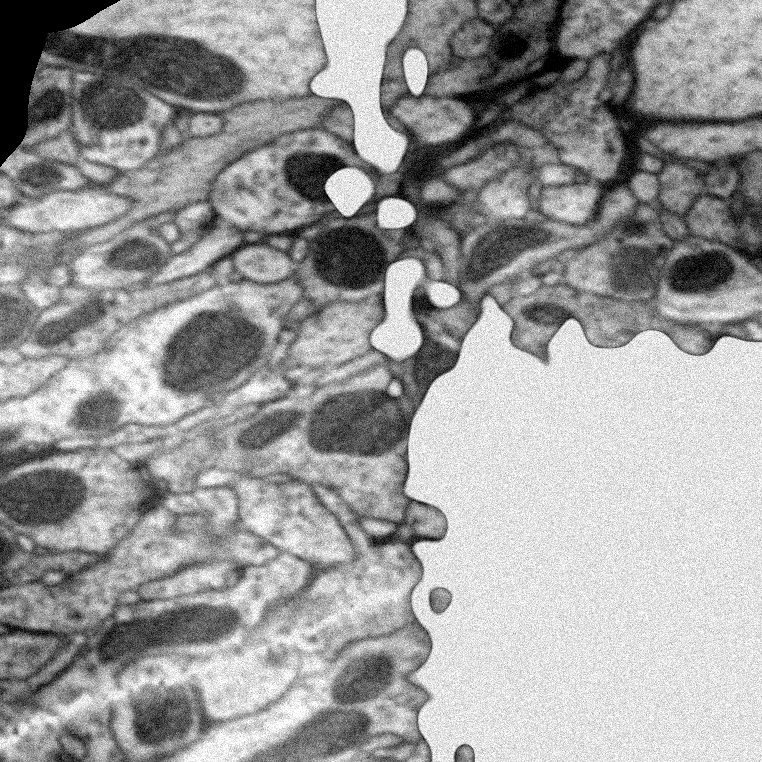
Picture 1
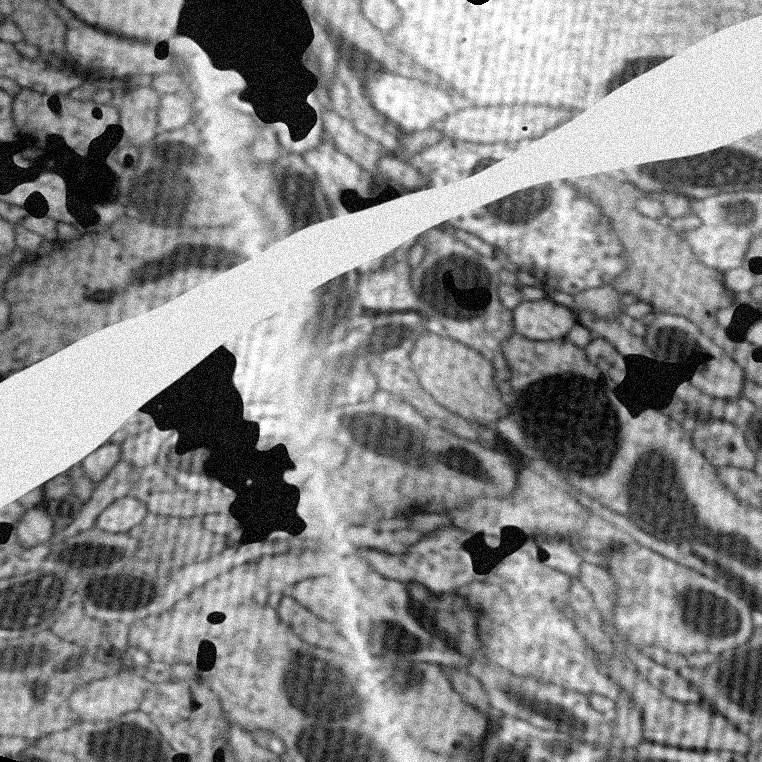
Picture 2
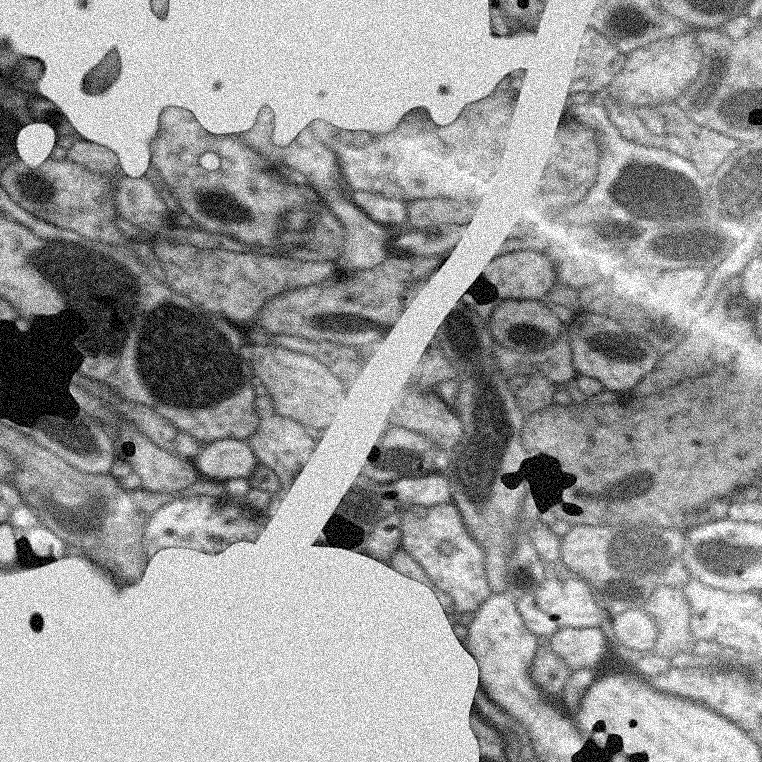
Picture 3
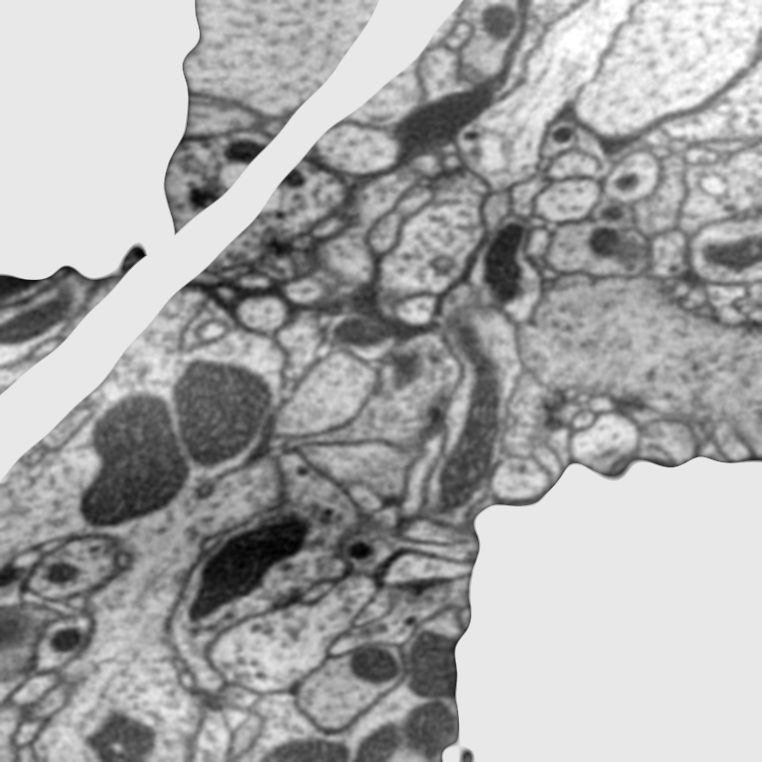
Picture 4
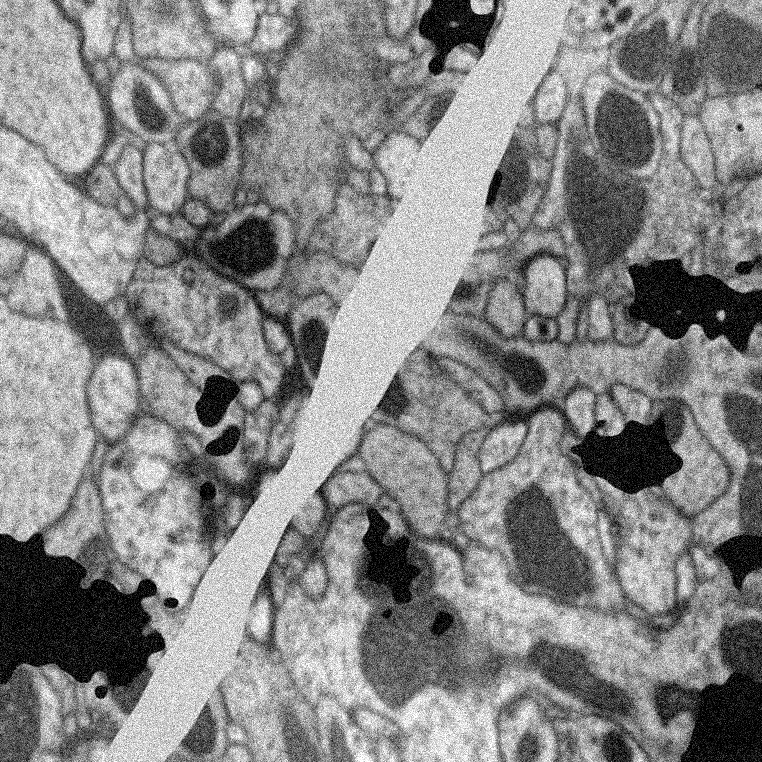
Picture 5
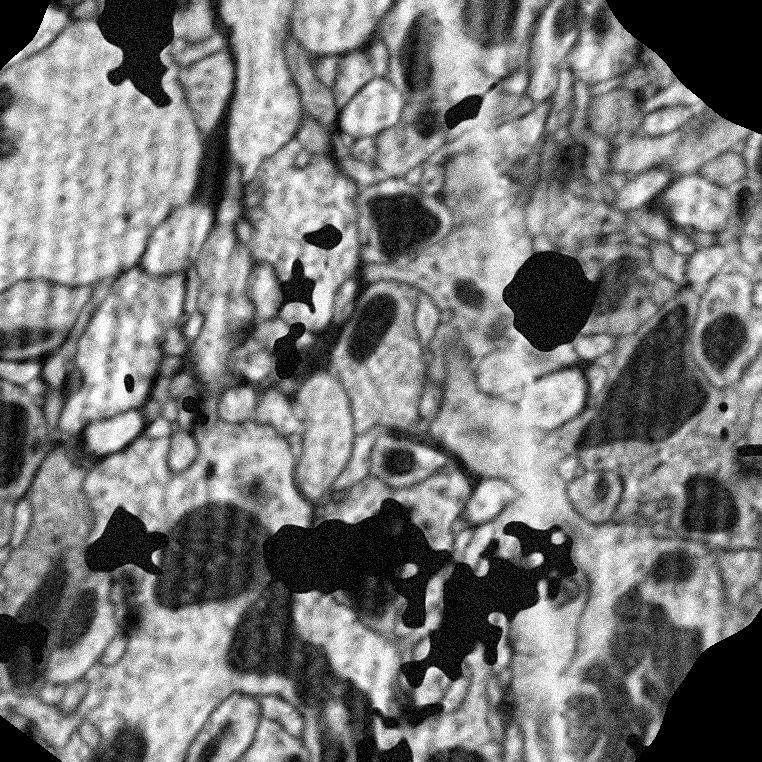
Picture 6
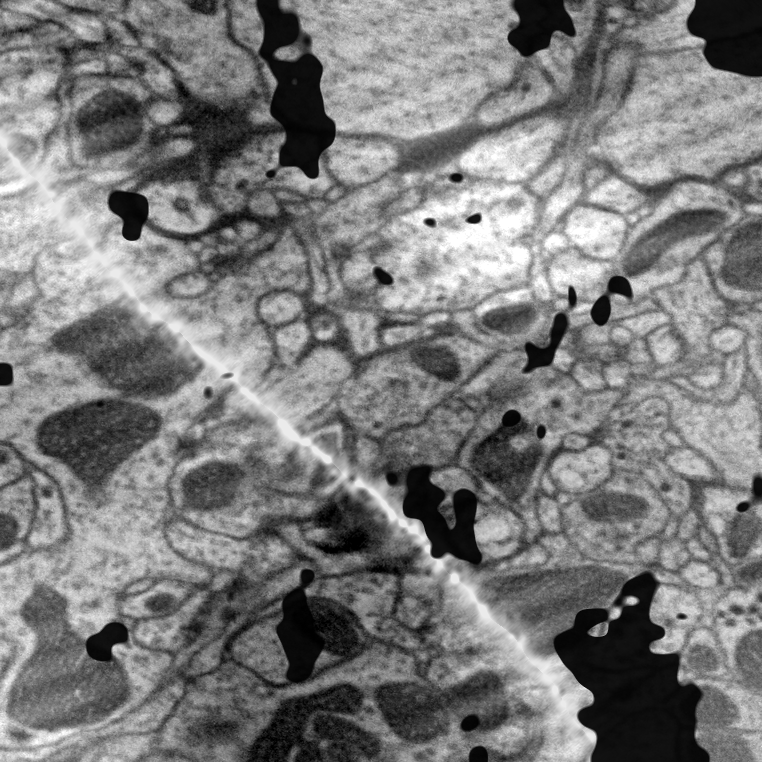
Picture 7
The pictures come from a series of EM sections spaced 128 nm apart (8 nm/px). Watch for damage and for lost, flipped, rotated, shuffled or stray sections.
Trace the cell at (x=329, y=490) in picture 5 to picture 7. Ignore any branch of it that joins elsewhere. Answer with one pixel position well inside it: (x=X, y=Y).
(x=291, y=340)

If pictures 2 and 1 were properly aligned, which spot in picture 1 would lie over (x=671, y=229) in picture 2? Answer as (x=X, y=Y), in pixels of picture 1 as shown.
(x=170, y=136)

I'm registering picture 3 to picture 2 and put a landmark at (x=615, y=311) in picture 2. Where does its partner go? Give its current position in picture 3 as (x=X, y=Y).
(x=153, y=475)

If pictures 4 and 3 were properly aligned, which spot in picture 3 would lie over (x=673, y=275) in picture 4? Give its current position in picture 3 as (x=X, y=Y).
(x=687, y=528)

